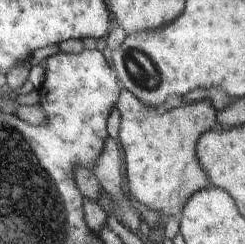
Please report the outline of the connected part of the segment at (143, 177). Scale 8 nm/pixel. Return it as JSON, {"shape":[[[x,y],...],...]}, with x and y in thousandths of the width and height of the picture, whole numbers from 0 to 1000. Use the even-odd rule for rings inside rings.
{"shape":[[[498,365],[478,402],[469,443],[490,463],[490,508],[473,574],[498,598],[506,713],[514,713],[514,738],[522,742],[531,803],[555,811],[596,852],[633,861],[649,885],[714,885],[727,893],[735,861],[743,861],[743,844],[751,844],[751,828],[767,820],[776,795],[792,795],[800,779],[824,779],[824,770],[865,766],[841,705],[816,689],[816,672],[808,672],[808,656],[792,639],[808,566],[849,533],[898,529],[894,512],[882,508],[882,455],[865,443],[857,410],[833,402],[812,418],[743,422],[727,443],[698,443],[661,459],[661,467],[645,467],[637,443],[588,434],[563,402]]]}

